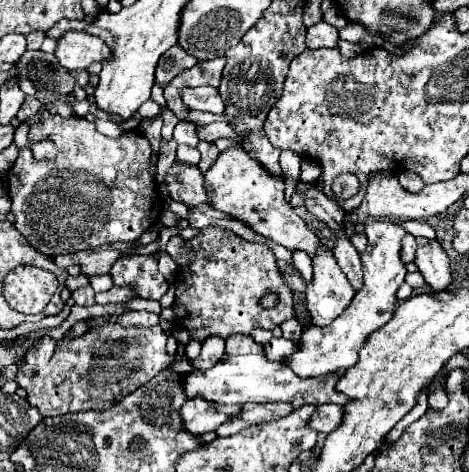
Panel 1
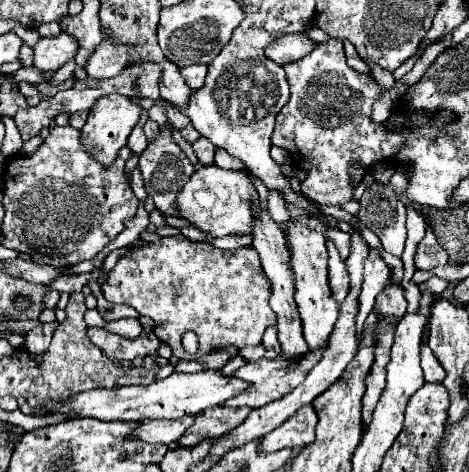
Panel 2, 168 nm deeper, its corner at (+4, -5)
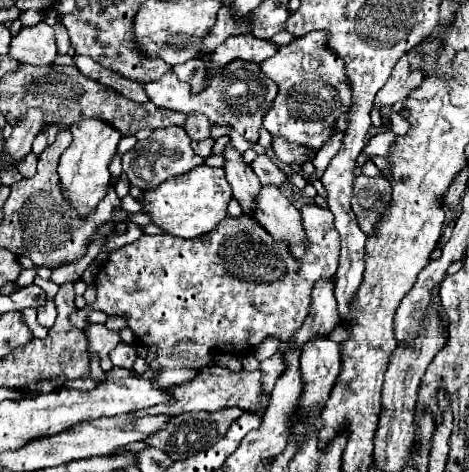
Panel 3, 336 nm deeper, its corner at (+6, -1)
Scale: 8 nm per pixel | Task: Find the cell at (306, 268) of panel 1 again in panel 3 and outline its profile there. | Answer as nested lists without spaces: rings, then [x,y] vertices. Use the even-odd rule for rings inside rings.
[[[259,154],[253,162],[251,162],[253,172],[257,174],[257,178],[261,180],[261,184],[275,184],[275,186],[285,186],[287,184],[287,176],[277,168],[277,164],[273,160],[269,160],[269,156]]]

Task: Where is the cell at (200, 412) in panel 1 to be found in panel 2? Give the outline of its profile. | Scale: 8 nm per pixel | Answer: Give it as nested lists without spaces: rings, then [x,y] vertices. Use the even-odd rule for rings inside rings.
[[[185,416],[185,418],[175,418],[175,420],[141,420],[139,430],[135,430],[135,436],[147,442],[161,442],[161,444],[171,444],[179,440],[185,430],[193,424],[195,416]]]

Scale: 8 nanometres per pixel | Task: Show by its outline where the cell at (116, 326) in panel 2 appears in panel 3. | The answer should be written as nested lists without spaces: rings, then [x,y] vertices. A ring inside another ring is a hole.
[[[91,324],[87,328],[85,336],[87,336],[87,342],[89,342],[89,346],[87,346],[89,358],[93,358],[93,356],[105,358],[121,342],[119,332],[107,330],[103,324]]]

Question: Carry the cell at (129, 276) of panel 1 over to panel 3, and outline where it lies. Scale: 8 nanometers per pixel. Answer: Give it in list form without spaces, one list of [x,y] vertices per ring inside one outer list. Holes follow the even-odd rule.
[[[305,204],[301,210],[301,224],[305,230],[307,250],[303,258],[291,254],[285,242],[273,242],[269,232],[257,220],[241,214],[239,218],[227,216],[215,230],[201,238],[177,240],[175,236],[155,234],[141,236],[109,254],[105,268],[95,276],[97,298],[83,310],[69,314],[69,320],[79,330],[85,330],[85,320],[91,310],[105,312],[107,316],[127,318],[127,326],[137,342],[145,346],[167,348],[181,340],[201,342],[213,350],[229,354],[245,354],[265,338],[287,342],[297,328],[301,328],[311,308],[311,288],[321,278],[331,278],[337,272],[337,230],[333,228],[333,214],[317,204]]]

